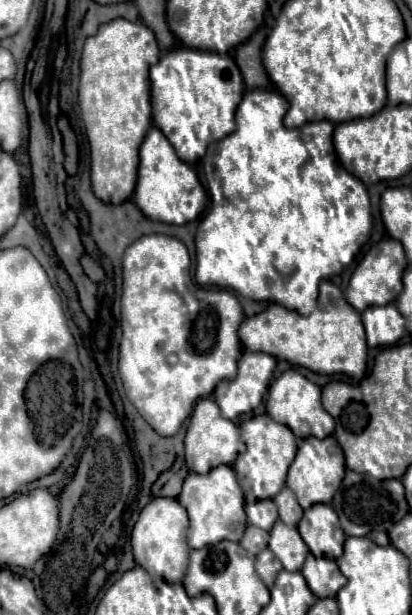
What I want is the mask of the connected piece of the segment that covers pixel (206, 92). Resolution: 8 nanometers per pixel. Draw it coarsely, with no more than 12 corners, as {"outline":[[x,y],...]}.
{"outline":[[179,47],[149,71],[153,123],[185,163],[235,131],[229,55]]}

